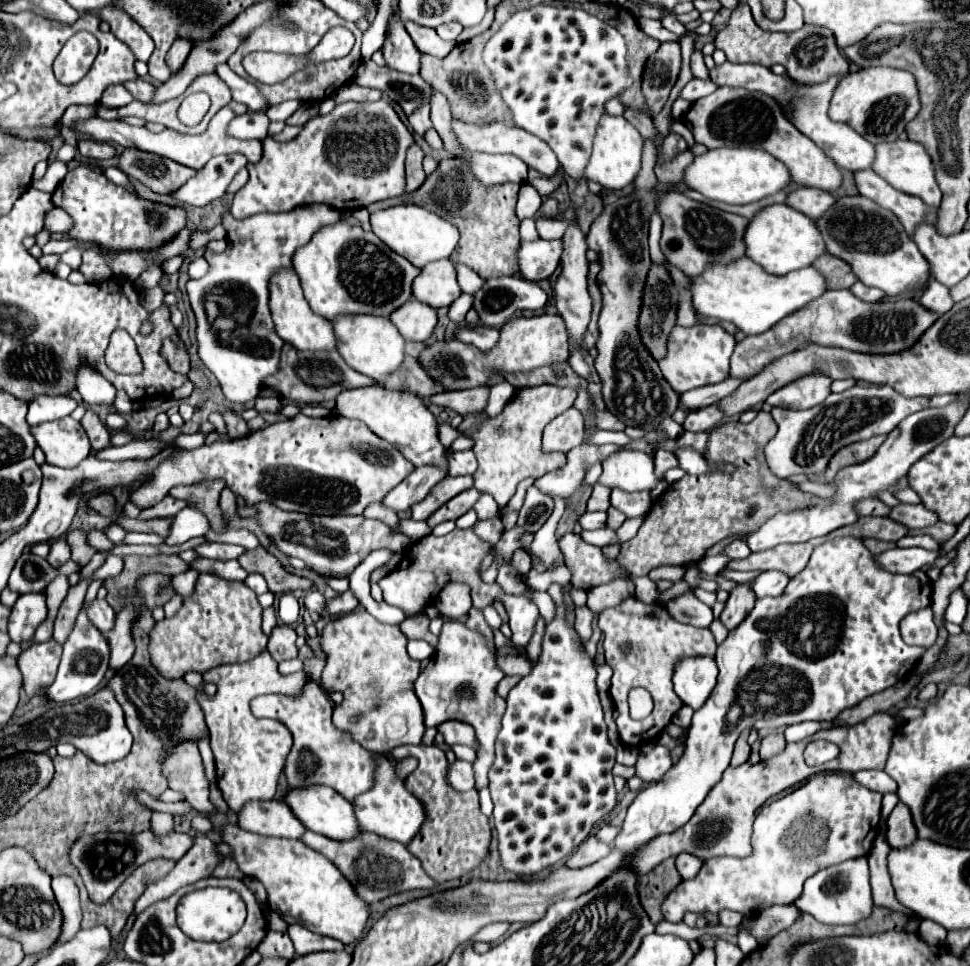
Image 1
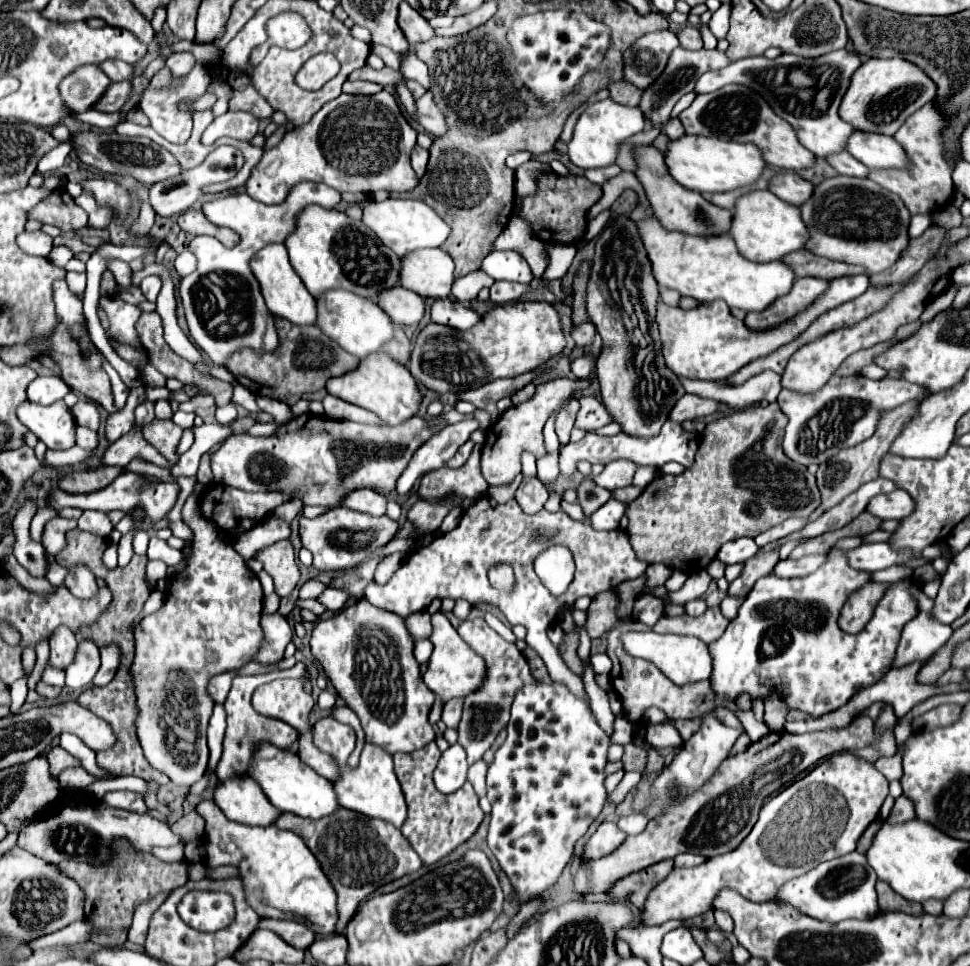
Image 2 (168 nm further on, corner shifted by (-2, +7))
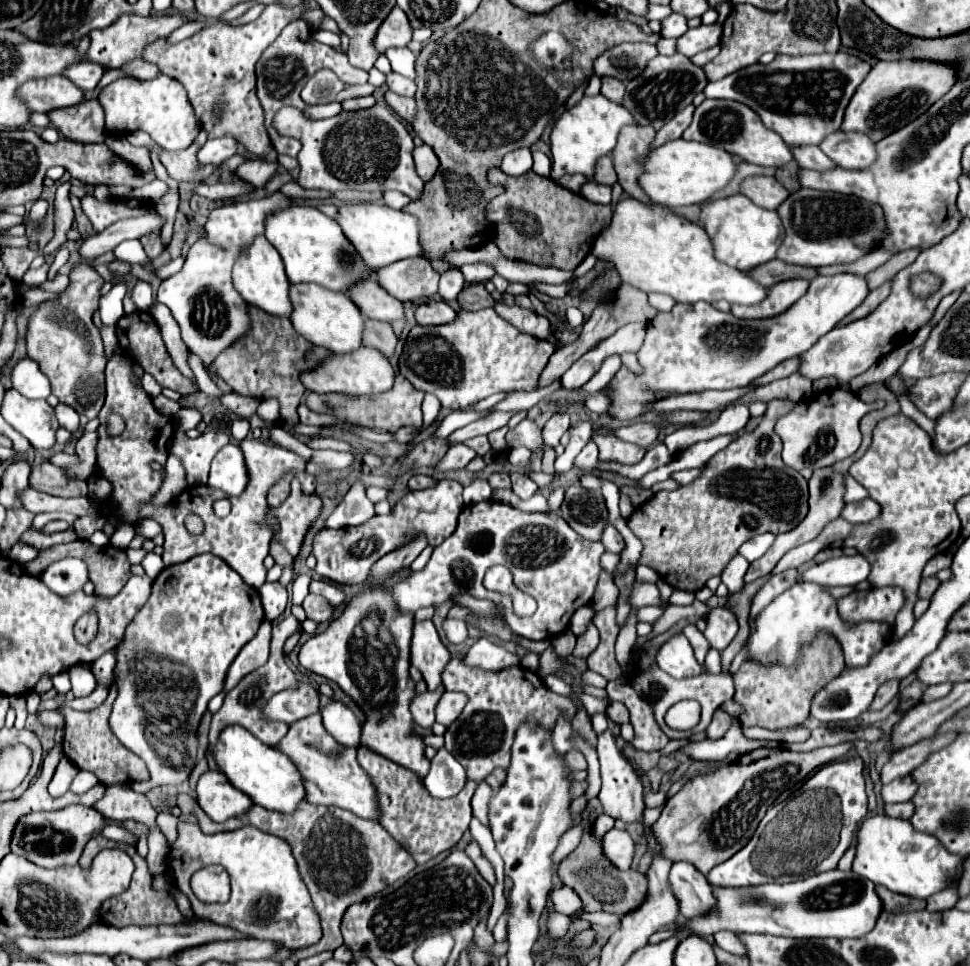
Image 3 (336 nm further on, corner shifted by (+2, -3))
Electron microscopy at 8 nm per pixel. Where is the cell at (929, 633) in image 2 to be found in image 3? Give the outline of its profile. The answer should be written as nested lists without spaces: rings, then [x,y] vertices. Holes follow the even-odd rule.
[[[890,679],[890,681],[886,681],[886,683],[878,689],[876,699],[874,699],[874,703],[870,705],[870,709],[882,709],[882,707],[898,693],[898,687],[900,687],[900,679]]]

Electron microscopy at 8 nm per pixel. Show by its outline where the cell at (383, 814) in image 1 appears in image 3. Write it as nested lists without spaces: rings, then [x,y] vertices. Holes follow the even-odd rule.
[[[320,713],[310,715],[306,719],[300,719],[298,723],[290,725],[290,731],[278,745],[282,753],[286,753],[294,765],[302,771],[302,777],[306,779],[306,801],[312,805],[324,805],[324,807],[340,807],[356,813],[362,819],[368,821],[380,821],[380,805],[378,805],[378,791],[372,783],[372,777],[362,769],[362,765],[356,759],[356,747],[344,747],[338,745],[336,739],[324,729]],[[326,751],[342,751],[344,755],[334,761],[326,757]]]

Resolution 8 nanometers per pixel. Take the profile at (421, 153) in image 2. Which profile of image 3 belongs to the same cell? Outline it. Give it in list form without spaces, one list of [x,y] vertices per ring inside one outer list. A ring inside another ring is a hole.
[[[426,145],[422,147],[416,147],[414,149],[414,163],[416,163],[416,173],[418,177],[426,183],[432,179],[434,171],[438,169],[438,157],[434,155],[434,151]]]

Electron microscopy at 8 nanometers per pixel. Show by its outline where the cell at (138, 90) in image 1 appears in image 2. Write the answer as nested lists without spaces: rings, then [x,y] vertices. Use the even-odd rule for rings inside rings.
[[[106,61],[106,65],[100,65],[100,69],[110,77],[110,81],[126,81],[132,75],[132,65],[124,61]]]

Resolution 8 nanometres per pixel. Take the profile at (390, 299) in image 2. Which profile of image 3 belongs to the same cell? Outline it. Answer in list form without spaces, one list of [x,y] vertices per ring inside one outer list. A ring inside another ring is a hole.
[[[376,281],[366,283],[362,291],[354,291],[350,299],[360,307],[362,315],[368,319],[378,319],[378,321],[398,321],[404,319],[404,303],[394,299],[388,291],[384,291]]]

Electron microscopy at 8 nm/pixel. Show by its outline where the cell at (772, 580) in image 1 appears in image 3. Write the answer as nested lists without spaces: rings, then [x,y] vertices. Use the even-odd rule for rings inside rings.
[[[842,555],[828,559],[824,563],[812,565],[806,569],[800,577],[802,581],[816,581],[830,587],[842,587],[842,585],[858,585],[866,581],[870,575],[870,563],[862,555]]]

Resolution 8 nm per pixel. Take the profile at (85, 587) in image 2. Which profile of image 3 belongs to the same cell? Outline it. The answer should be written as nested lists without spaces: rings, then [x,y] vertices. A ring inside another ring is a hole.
[[[68,557],[58,563],[52,563],[46,571],[42,571],[40,579],[48,589],[66,597],[76,591],[82,591],[84,583],[88,581],[88,567],[82,559]]]

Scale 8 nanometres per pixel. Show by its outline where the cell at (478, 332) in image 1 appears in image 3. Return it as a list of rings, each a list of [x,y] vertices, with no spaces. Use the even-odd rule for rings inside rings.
[[[428,301],[416,309],[416,321],[420,325],[446,325],[456,317],[458,313],[446,301]]]

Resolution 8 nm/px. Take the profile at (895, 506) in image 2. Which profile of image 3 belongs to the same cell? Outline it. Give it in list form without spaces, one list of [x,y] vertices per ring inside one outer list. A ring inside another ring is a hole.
[[[864,499],[858,503],[848,503],[842,511],[842,519],[848,523],[870,523],[878,519],[882,513],[882,507],[874,499]]]

